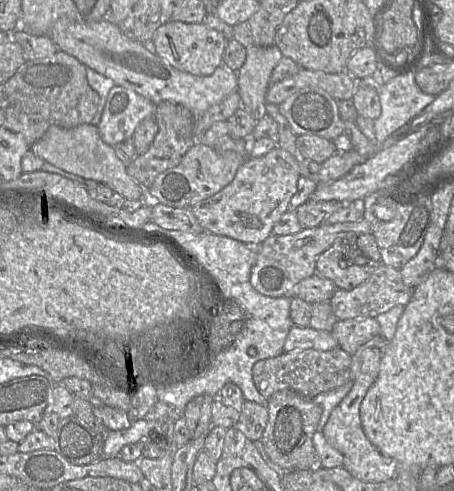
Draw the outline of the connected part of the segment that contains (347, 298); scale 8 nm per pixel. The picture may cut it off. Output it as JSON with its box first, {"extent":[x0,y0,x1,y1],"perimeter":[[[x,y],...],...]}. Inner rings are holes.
{"extent":[329,263,414,321],"perimeter":[[[378,263],[372,275],[360,286],[350,291],[336,289],[329,303],[339,321],[354,318],[376,318],[395,306],[406,306],[412,299],[414,289],[404,284],[399,269]]]}

